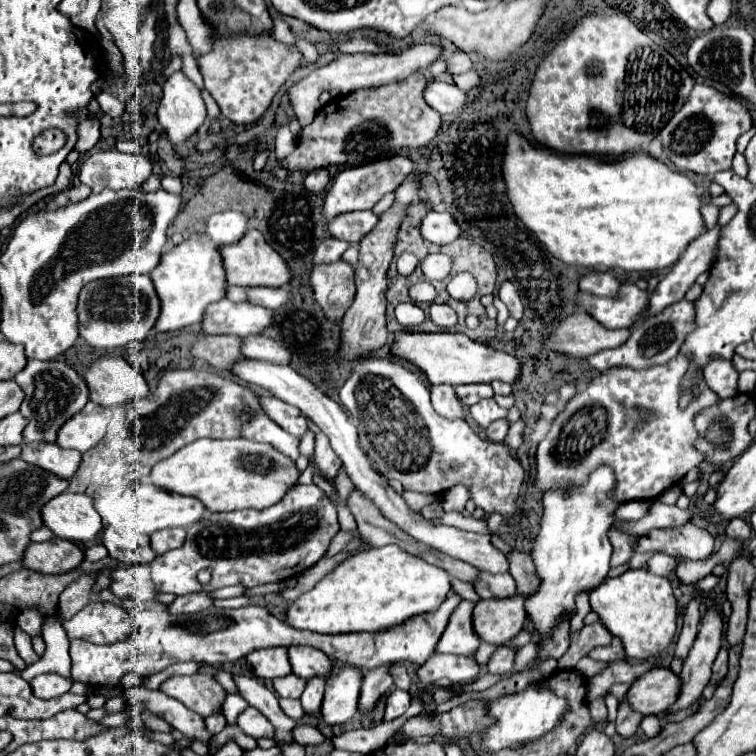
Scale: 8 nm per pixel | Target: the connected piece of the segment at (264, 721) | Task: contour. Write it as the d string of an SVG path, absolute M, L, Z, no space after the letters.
M251 705L237 717L237 725L239 725L247 735L251 735L251 737L255 737L255 739L259 739L259 737L269 737L269 739L273 739L273 735L275 735L275 729L273 729L273 725L269 723L269 719L267 719L259 709L255 709L255 707L251 707Z

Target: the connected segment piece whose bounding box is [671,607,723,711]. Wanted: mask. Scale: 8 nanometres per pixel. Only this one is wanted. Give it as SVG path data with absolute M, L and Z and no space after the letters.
M709 607L699 623L695 643L687 659L683 661L681 671L683 689L677 703L671 707L673 711L689 707L695 703L697 697L701 697L705 685L711 679L711 665L721 649L721 643L723 643L723 617L717 607Z

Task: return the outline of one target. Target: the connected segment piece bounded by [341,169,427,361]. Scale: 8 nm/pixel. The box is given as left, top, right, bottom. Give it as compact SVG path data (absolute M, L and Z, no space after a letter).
M413 169L413 173L401 183L401 187L395 191L395 203L389 207L381 217L379 223L373 227L369 235L361 239L361 249L359 249L359 263L355 267L355 283L357 283L357 295L353 305L343 317L343 349L341 357L343 359L355 359L367 353L377 353L385 341L387 341L387 327L385 327L385 293L387 293L387 269L393 261L393 247L397 241L397 231L401 227L401 221L407 217L407 207L411 201L417 197L417 189L421 187L423 179L427 173Z

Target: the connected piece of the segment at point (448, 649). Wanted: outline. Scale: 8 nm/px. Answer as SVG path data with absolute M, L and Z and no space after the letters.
M473 601L459 603L459 607L453 611L447 631L443 631L435 653L461 653L465 657L473 657L477 651L481 639L473 631Z

